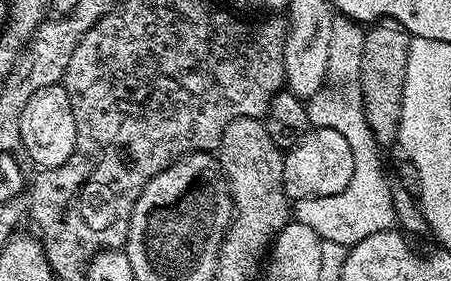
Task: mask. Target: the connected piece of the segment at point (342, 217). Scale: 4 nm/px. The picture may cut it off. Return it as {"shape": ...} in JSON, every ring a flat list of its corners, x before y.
{"shape":[[334,18,326,74,331,85,323,87,320,93,316,93,306,103,311,128,334,129,348,139,355,161,352,179,342,193,330,197,302,199,292,207,292,215,297,222,308,225,308,229,316,229,316,233,327,244,339,243,342,249,349,249,364,241,364,237,372,237,372,233,388,231,395,226,394,195,390,192,390,183,386,180,385,173,382,172,382,159,378,156,380,146,374,140,372,129,365,119,361,87,358,84,360,53,364,53,365,36,365,30,355,20]]}

